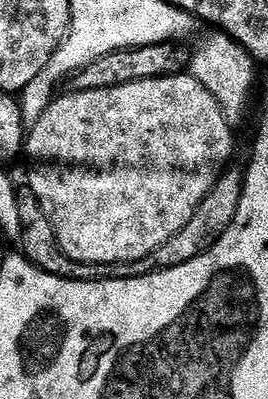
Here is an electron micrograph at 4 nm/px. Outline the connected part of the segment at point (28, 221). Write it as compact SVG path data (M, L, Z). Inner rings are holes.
M223 171L222 175L218 177L212 190L200 202L200 206L196 206L196 214L192 214L192 218L188 218L188 226L184 226L184 230L172 234L172 238L168 238L168 242L164 242L164 246L160 246L153 256L127 264L78 264L76 261L70 260L62 253L56 234L52 230L52 222L48 222L48 214L44 214L44 206L36 198L34 191L28 186L19 187L21 255L25 256L31 264L35 264L37 268L43 268L48 274L56 274L60 278L68 278L69 280L140 278L155 271L155 269L171 268L172 266L180 266L184 262L192 262L192 258L204 254L212 247L222 237L224 230L228 230L228 226L232 226L232 218L236 218L236 210L240 206L240 198L242 197L244 176L241 171L230 171Z

